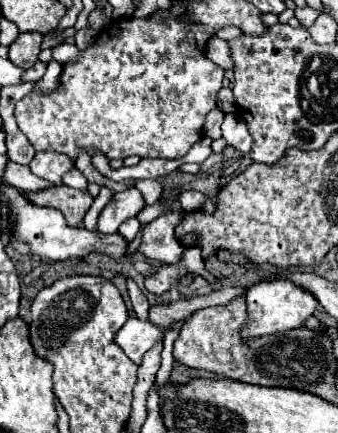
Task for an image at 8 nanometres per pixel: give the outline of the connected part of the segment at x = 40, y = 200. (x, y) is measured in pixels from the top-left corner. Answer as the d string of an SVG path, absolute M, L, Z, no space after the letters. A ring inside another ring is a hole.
M57 185L37 193L27 193L27 197L29 201L33 201L33 205L59 209L67 217L69 225L79 225L79 221L85 217L87 209L93 203L93 195L87 189L73 189L67 185Z

